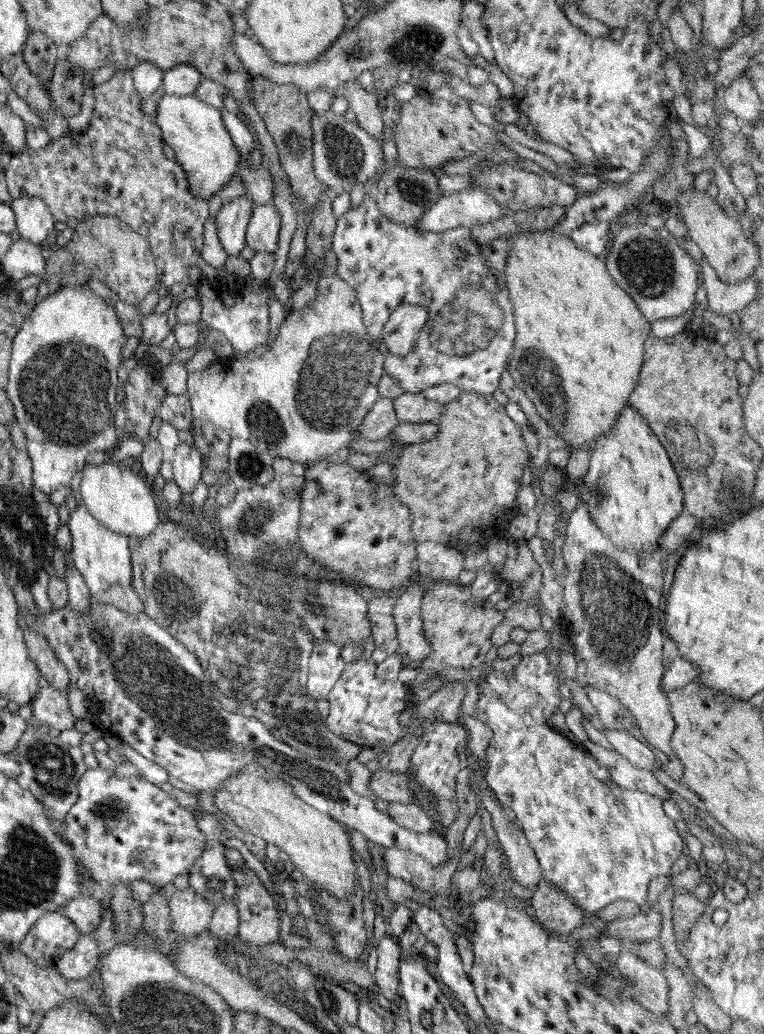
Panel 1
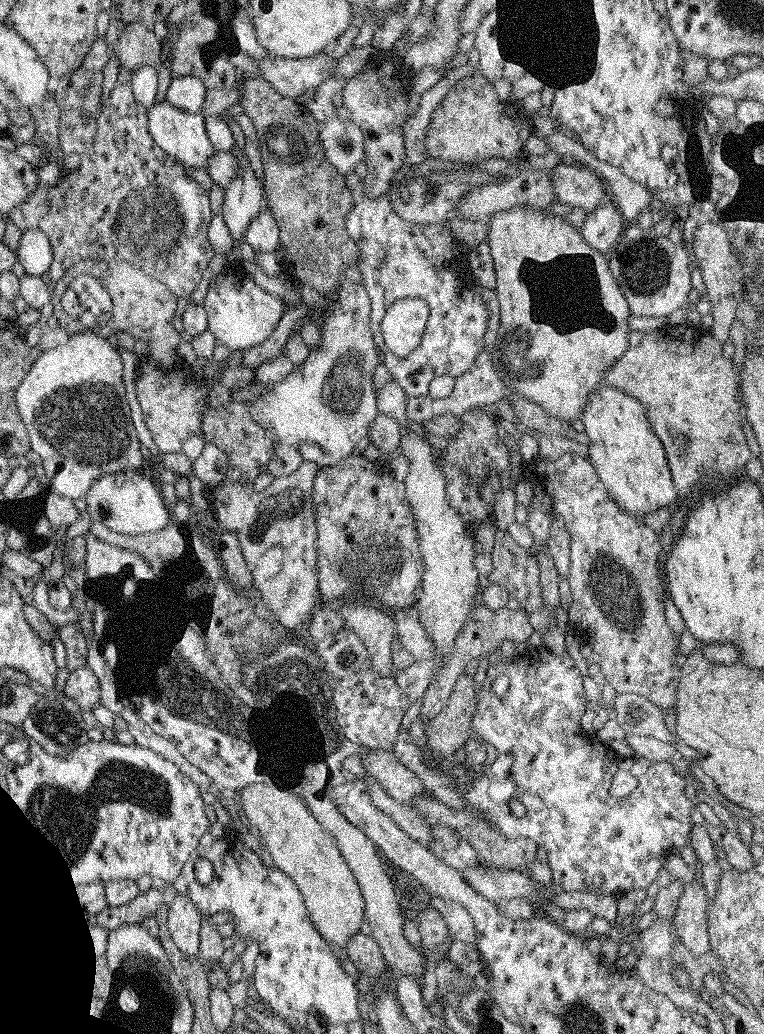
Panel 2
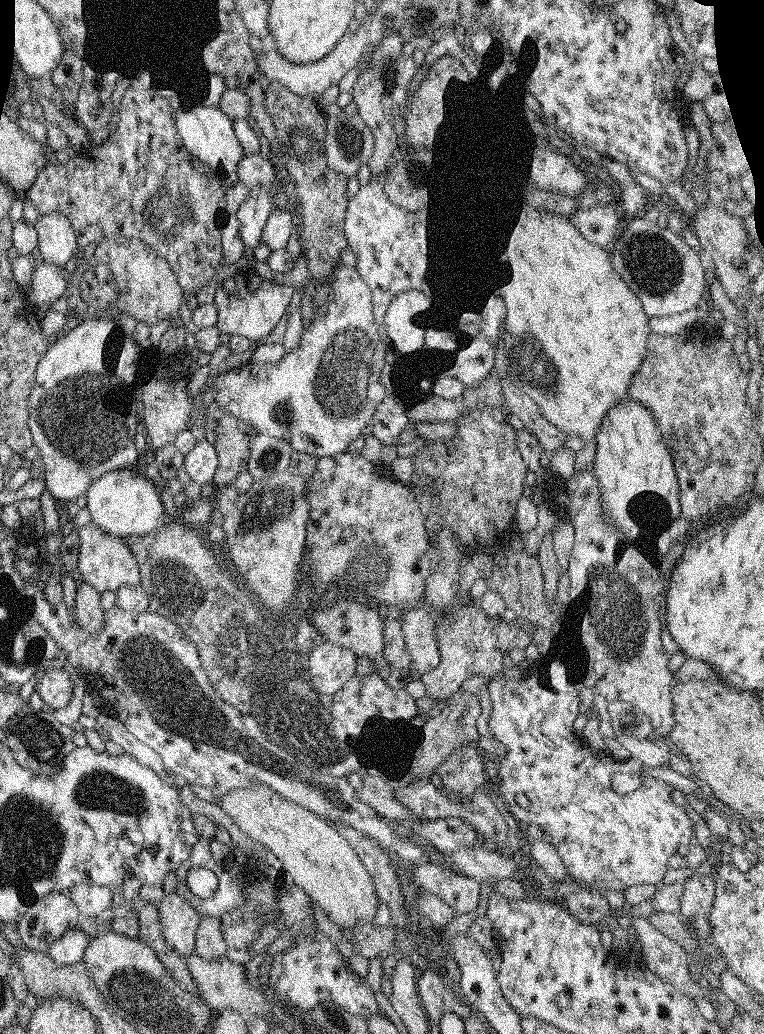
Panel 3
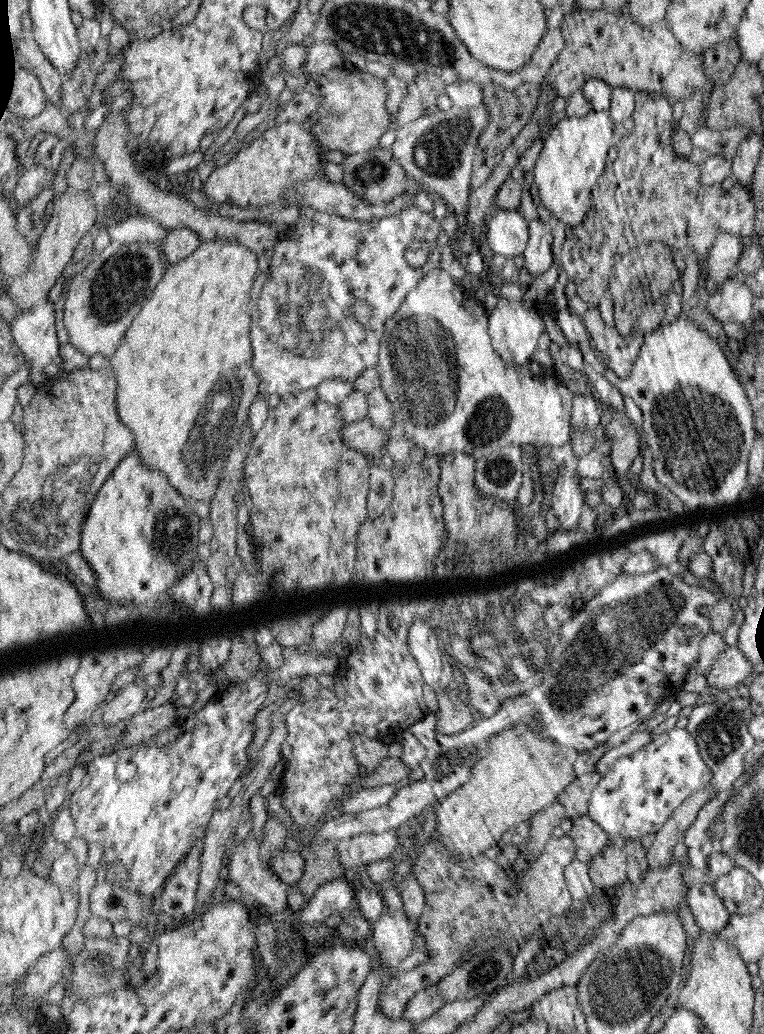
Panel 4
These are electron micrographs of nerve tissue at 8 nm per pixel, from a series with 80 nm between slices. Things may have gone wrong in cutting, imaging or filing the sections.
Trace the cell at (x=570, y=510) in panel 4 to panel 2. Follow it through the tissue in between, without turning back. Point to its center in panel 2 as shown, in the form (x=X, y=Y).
(x=210, y=468)

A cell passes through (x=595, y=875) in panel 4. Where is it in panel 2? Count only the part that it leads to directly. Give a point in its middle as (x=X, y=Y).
(x=185, y=920)

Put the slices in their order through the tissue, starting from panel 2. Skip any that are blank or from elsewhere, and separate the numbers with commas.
2, 3, 1, 4

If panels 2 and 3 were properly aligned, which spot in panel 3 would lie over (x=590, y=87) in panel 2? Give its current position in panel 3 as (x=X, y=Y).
(x=577, y=73)

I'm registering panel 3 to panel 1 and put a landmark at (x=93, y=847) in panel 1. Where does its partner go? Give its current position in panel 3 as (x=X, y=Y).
(x=88, y=829)

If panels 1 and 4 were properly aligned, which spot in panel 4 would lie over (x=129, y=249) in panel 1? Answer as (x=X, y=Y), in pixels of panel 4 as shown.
(x=632, y=281)

